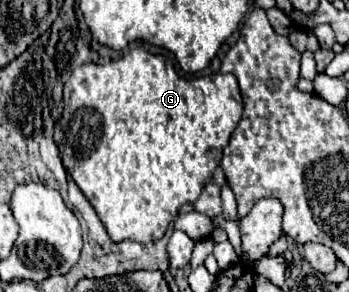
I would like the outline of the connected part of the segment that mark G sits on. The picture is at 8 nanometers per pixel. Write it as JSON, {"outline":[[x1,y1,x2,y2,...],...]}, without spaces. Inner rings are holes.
{"outline":[[137,46,137,48,129,50,127,54,123,54,121,58,111,60,107,64,89,62,89,64,79,66,71,74,69,84,71,84,71,96,69,96,69,104,65,106,65,112,61,114,61,118,55,126,55,142,57,142,57,146,63,154,63,164,69,170,73,182,87,196,87,200,91,202,91,206,99,214,99,218,105,224,113,242,121,242,121,240,129,238,129,240,135,240,135,242,141,242,141,244,149,244,149,242,159,240,165,234,169,222,177,216,177,210,185,202,193,204,199,198,203,186,211,180,215,166,221,162,223,148,227,146,227,142,229,142,229,138,231,138,233,130,237,128,241,114,243,114,243,100,241,100,241,90,239,90,237,78,233,74,209,74,209,76,201,76,201,78,195,78,195,80,185,80,175,72,173,62,167,56,151,54,143,46]]}

